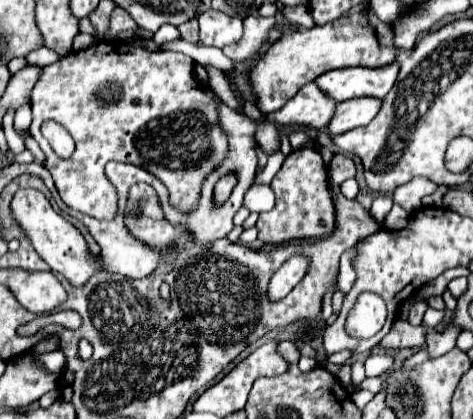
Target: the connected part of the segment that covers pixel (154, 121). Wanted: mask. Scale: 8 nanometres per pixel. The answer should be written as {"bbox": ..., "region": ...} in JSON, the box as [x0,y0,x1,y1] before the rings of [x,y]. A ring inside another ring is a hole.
{"bbox":[31,40,229,220],"region":[[[121,40],[97,42],[85,50],[67,54],[63,60],[45,66],[41,78],[37,80],[31,96],[33,122],[31,136],[39,142],[41,150],[47,156],[47,170],[51,172],[55,186],[63,198],[63,202],[79,212],[85,212],[99,220],[113,220],[117,216],[117,190],[103,176],[103,166],[111,160],[129,162],[149,170],[155,178],[159,178],[169,190],[169,202],[173,208],[181,212],[193,212],[199,206],[199,194],[203,180],[221,166],[225,154],[229,154],[229,140],[225,138],[225,130],[221,130],[221,122],[217,122],[217,106],[221,102],[207,94],[205,86],[201,86],[191,74],[191,58],[179,52],[149,52],[143,48],[133,48]],[[103,88],[117,88],[117,100],[99,100],[99,92]],[[43,120],[55,120],[61,124],[75,140],[75,152],[71,158],[59,158],[41,134]]]}

